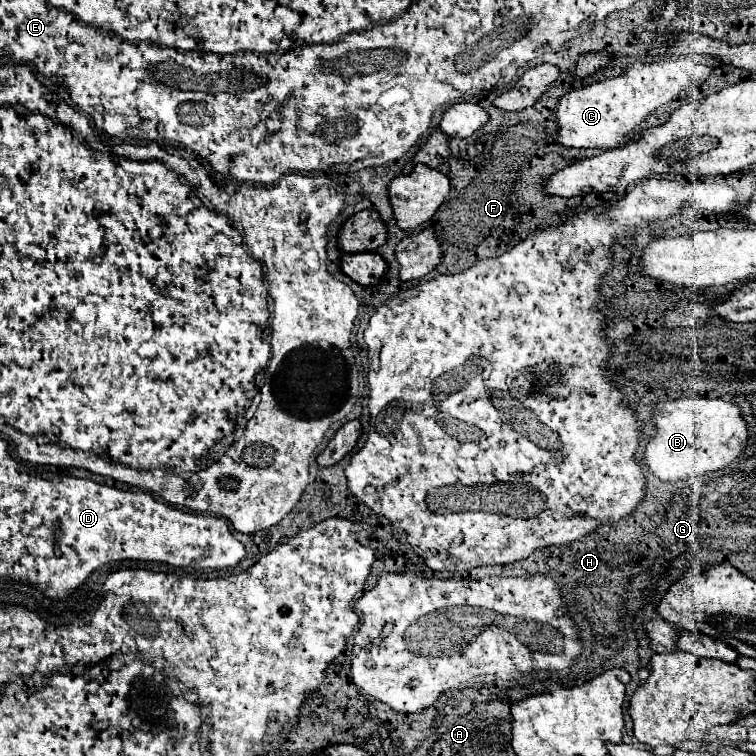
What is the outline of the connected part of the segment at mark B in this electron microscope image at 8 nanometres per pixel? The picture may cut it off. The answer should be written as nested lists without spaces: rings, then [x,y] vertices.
[[[681,397],[675,401],[657,403],[653,409],[653,433],[641,441],[641,455],[643,465],[663,481],[677,481],[677,479],[689,479],[695,477],[695,471],[699,467],[707,467],[707,471],[719,471],[725,465],[731,465],[739,459],[739,455],[747,447],[749,431],[747,423],[741,419],[741,411],[733,401],[723,399],[703,399],[703,397]]]

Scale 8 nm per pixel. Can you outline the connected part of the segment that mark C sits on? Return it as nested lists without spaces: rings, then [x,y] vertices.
[[[669,57],[669,59],[655,61],[655,63],[633,63],[619,77],[611,77],[611,79],[597,81],[583,89],[569,91],[559,99],[559,105],[555,109],[555,121],[557,121],[555,143],[559,143],[561,147],[567,147],[567,149],[571,149],[571,147],[573,149],[597,149],[597,147],[611,149],[611,147],[623,145],[633,139],[641,121],[647,115],[651,115],[655,109],[659,109],[667,103],[675,103],[681,89],[685,89],[689,83],[705,81],[709,75],[711,75],[711,69],[701,63],[695,63],[693,57]]]

